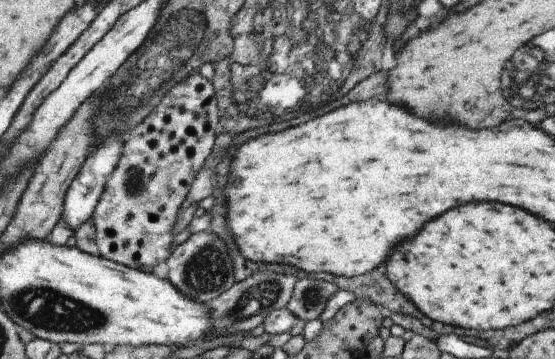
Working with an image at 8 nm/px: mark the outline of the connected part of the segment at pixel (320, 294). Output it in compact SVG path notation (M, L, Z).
M312 276L300 278L294 290L294 298L288 304L288 310L298 316L298 320L320 320L322 312L328 308L328 300L334 298L334 294L340 292L340 288L334 282L328 280L316 280Z

